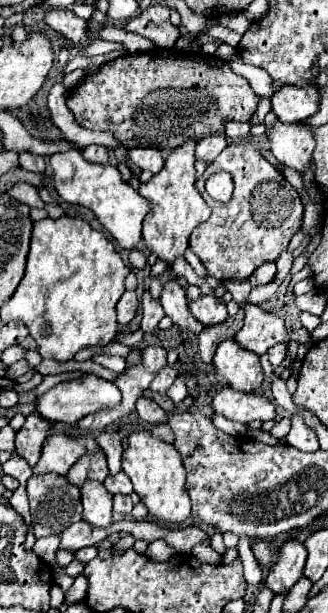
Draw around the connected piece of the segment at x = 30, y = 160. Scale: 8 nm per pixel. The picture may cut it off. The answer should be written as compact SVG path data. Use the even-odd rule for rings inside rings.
M21 153L19 155L19 165L25 171L31 171L31 173L43 173L45 171L45 157L31 155L31 153Z

